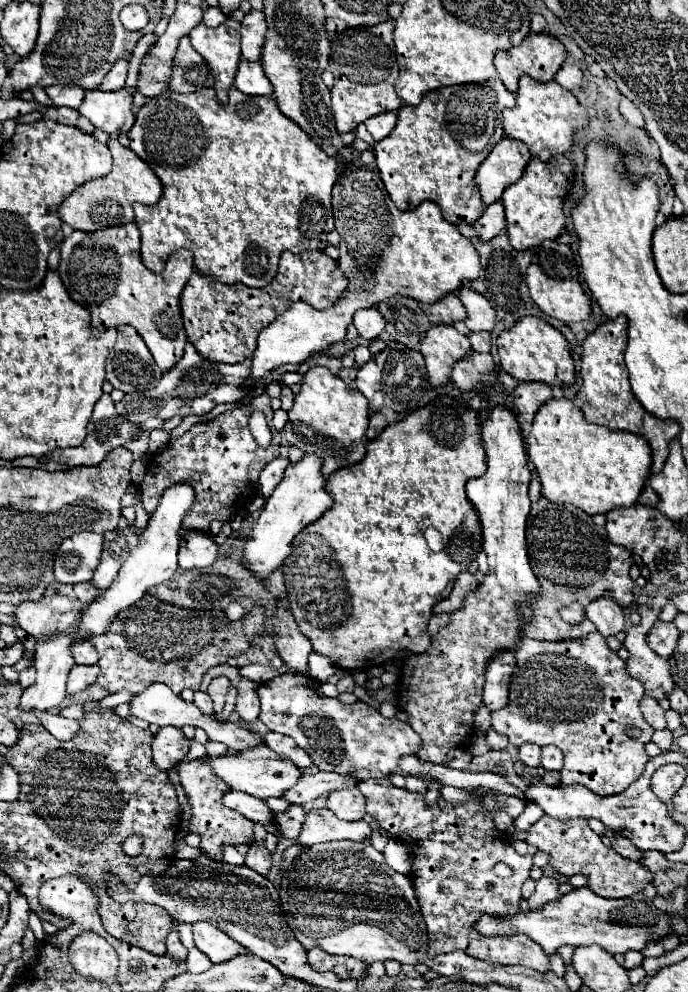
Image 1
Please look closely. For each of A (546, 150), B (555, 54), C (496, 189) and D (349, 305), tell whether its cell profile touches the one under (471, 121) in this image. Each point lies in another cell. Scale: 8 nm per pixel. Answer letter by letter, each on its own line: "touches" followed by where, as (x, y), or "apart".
A: touches (503, 110)
B: touches (504, 85)
C: touches (477, 168)
D: touches (412, 207)

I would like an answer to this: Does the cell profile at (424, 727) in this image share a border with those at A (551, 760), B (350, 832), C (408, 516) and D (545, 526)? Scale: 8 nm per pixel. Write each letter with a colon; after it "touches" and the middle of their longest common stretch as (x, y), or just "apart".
A: apart
B: apart
C: touches (477, 476)
D: touches (528, 554)

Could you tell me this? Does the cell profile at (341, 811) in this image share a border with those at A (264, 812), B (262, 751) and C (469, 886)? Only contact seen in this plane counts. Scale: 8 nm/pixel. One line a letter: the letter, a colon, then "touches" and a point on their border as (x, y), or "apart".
A: apart
B: apart
C: touches (363, 797)

